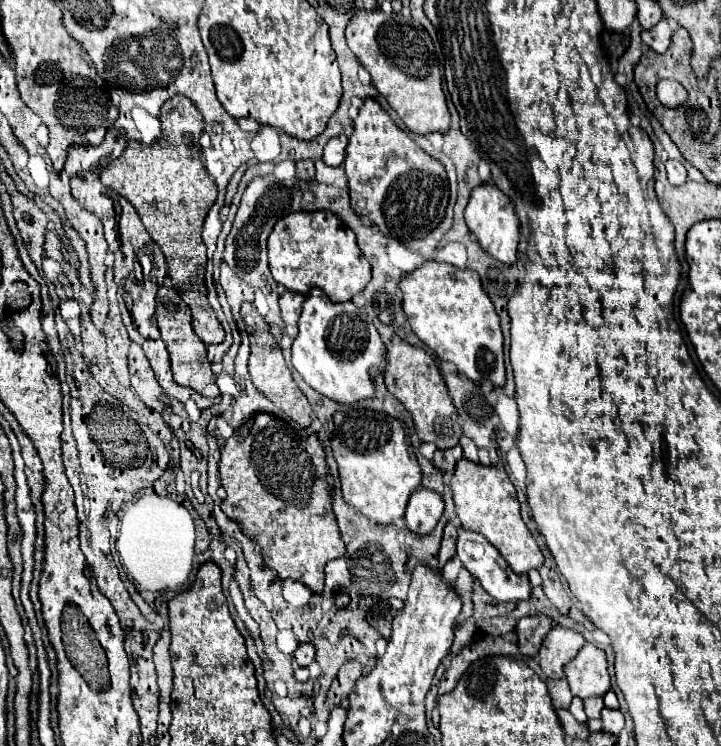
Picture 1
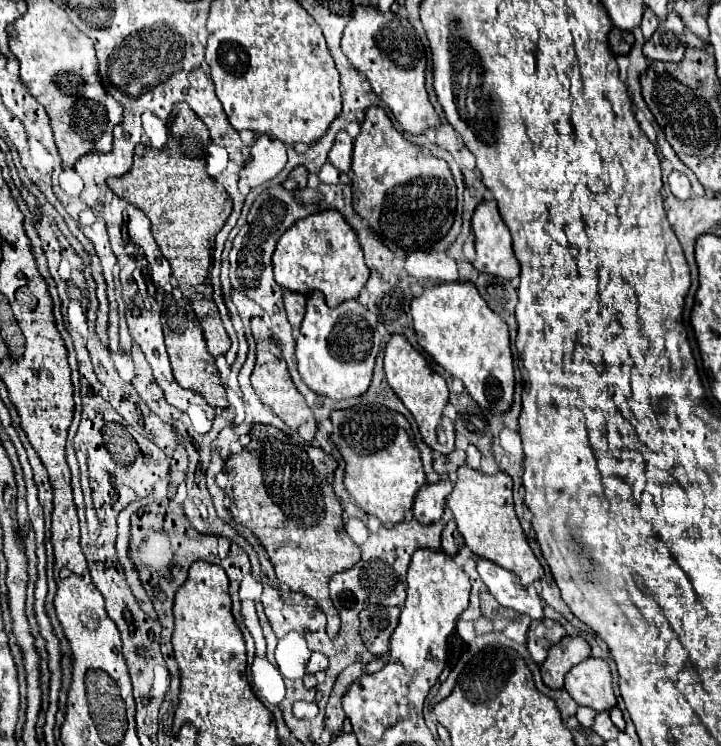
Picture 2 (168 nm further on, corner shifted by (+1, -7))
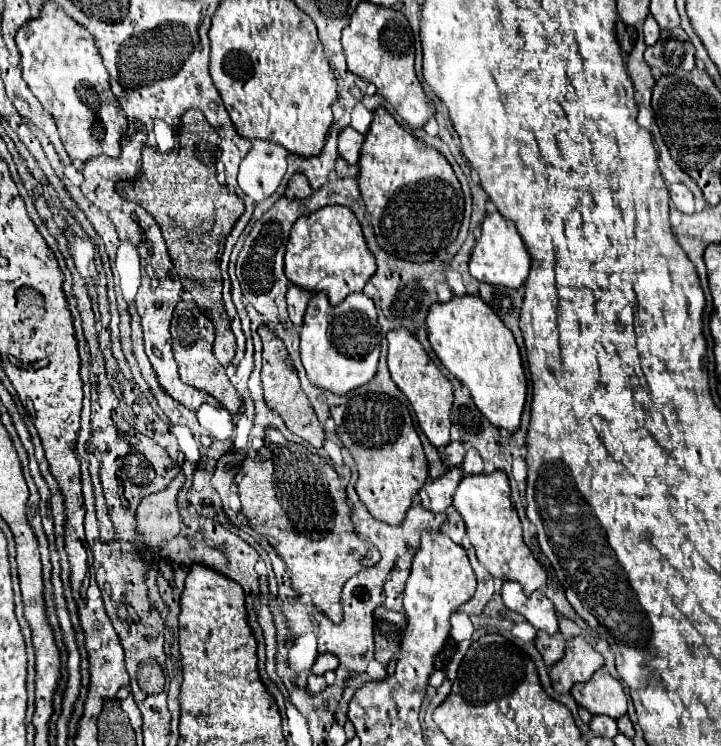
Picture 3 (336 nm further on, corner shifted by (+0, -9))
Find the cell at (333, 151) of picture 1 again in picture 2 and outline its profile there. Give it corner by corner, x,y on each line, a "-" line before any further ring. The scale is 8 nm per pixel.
340,130
336,140
334,140
334,146
330,150
330,162
342,170
342,172
350,172
350,160
352,160
352,138
348,136
346,130

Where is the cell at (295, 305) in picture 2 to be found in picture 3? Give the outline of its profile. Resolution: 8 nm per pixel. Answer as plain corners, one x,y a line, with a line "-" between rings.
289,286
287,290
287,306
289,306
289,318
293,326
299,330
303,324
303,316
307,310
307,302
311,298
309,290
303,290
299,286

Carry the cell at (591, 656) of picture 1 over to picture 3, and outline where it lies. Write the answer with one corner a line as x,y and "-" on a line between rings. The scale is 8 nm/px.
605,668
597,670
595,676
587,682
575,684
571,688
571,696
591,714
607,714
615,720
627,714
627,698
623,686

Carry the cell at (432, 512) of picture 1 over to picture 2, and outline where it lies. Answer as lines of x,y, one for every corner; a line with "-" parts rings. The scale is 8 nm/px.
436,482
426,484
414,498
412,514
422,524
432,524
442,518
446,496
452,492
452,482

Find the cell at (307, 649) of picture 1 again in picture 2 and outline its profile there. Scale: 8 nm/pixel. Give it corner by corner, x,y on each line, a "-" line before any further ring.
312,652
310,660
308,660
308,674
316,674
320,670
326,670
328,668
328,658
320,652

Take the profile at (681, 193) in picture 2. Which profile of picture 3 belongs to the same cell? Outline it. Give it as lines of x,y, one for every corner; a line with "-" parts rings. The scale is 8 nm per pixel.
679,182
671,184
669,186
669,194
671,194
671,200
673,200
673,204
675,204
675,208
679,212
685,212
685,214
693,214
695,212
693,194
685,184
679,184

